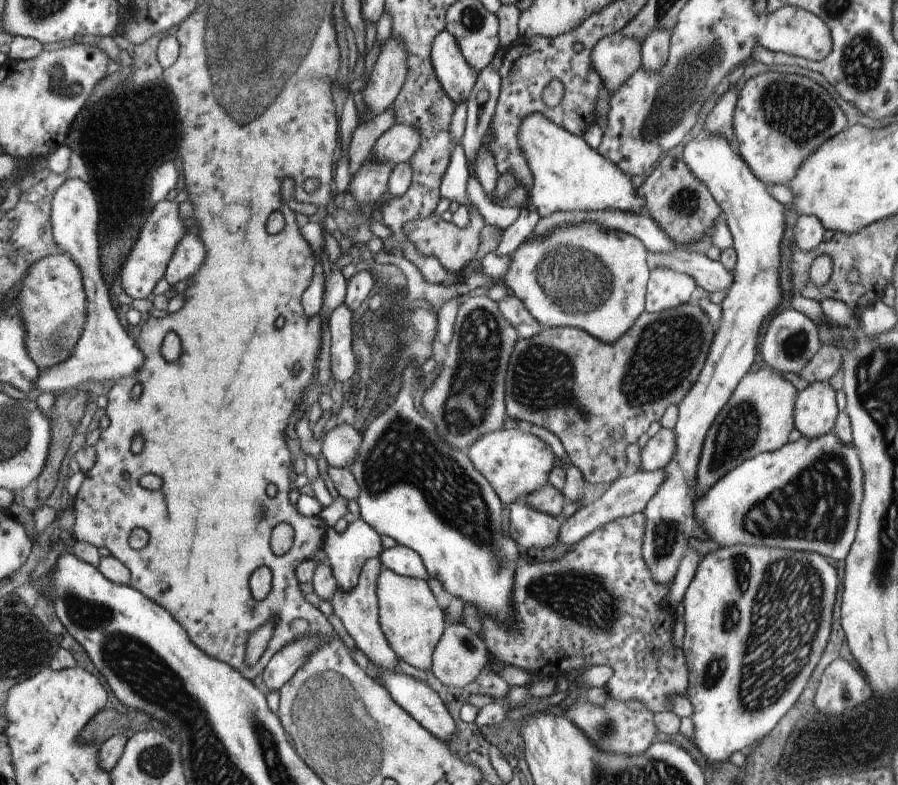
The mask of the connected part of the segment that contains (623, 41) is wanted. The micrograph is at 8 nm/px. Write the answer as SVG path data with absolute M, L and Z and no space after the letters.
M617 33L607 35L599 39L590 50L590 63L599 75L601 86L607 89L608 94L611 96L617 91L626 80L640 67L640 42L632 39L631 37L624 37Z

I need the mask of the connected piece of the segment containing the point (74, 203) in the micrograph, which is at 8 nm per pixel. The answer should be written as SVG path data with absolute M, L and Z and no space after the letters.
M68 178L55 189L50 204L50 227L53 240L59 248L78 266L86 298L86 317L73 352L58 365L39 371L34 388L44 392L59 392L72 389L83 382L105 382L105 380L130 377L142 366L143 355L135 341L131 340L119 325L112 300L107 296L98 257L97 204L89 184L80 178Z

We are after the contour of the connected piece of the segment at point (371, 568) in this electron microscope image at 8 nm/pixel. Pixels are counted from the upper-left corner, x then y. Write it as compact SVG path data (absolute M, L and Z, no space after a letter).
M378 557L368 558L362 564L361 572L358 574L358 583L348 593L341 592L336 588L336 591L330 596L329 603L332 606L332 612L339 618L343 628L353 639L356 648L361 650L368 660L379 669L399 673L400 668L397 666L398 656L389 648L378 623L375 581L381 567L382 564Z

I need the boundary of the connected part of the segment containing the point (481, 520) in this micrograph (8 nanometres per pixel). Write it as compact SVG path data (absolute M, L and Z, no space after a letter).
M413 360L402 368L400 388L393 403L362 432L356 460L349 468L360 490L355 499L359 515L375 532L393 538L397 545L413 549L420 556L429 578L435 578L442 590L451 596L465 604L473 604L477 616L491 617L501 625L509 625L514 618L512 582L521 548L503 532L499 516L502 504L491 485L473 468L464 451L447 446L441 438L437 440L437 432L429 418L413 408L411 391L417 385L414 368Z

